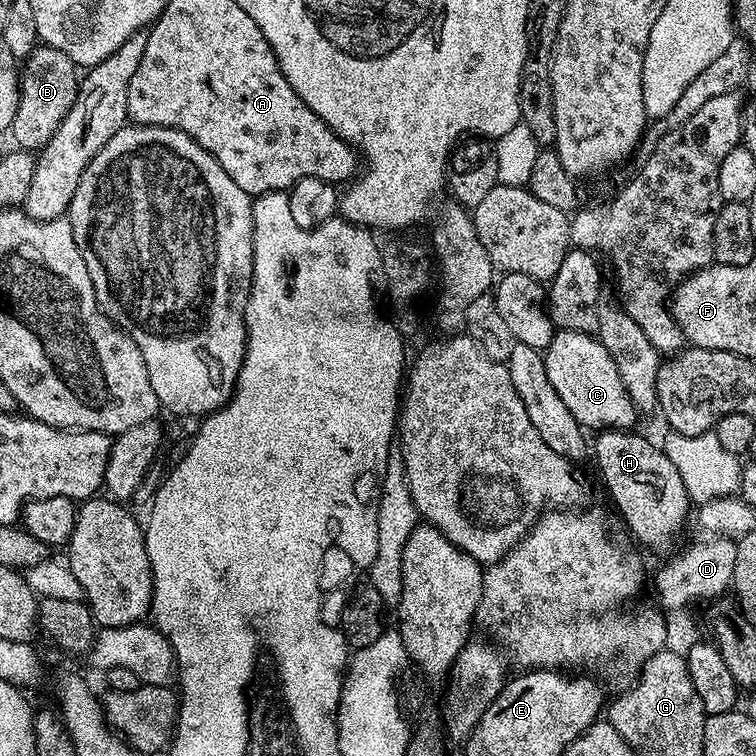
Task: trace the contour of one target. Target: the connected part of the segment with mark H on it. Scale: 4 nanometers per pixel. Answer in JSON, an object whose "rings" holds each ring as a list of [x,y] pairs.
{"rings":[[[610,428],[599,433],[600,436],[594,440],[594,456],[596,452],[596,468],[604,479],[604,488],[612,495],[624,524],[645,544],[648,548],[668,548],[672,539],[684,528],[684,523],[689,523],[690,501],[686,494],[686,486],[682,486],[682,477],[678,475],[678,469],[674,462],[664,453],[659,443],[651,444],[644,436],[639,436],[636,430],[621,430]]]}

